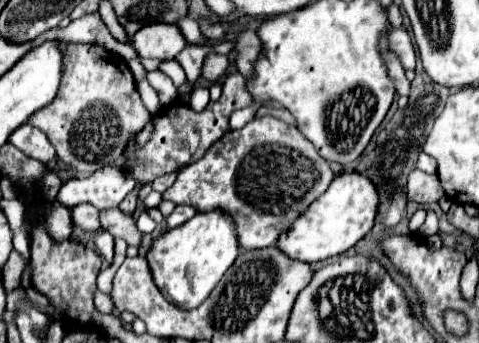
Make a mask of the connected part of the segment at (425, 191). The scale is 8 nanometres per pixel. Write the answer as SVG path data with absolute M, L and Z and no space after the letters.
M413 170L413 174L409 174L407 180L407 200L417 202L421 206L437 202L443 194L443 188L439 184L437 174L425 174L421 170Z

